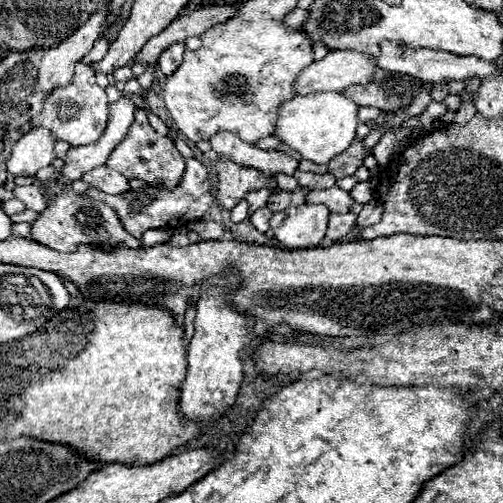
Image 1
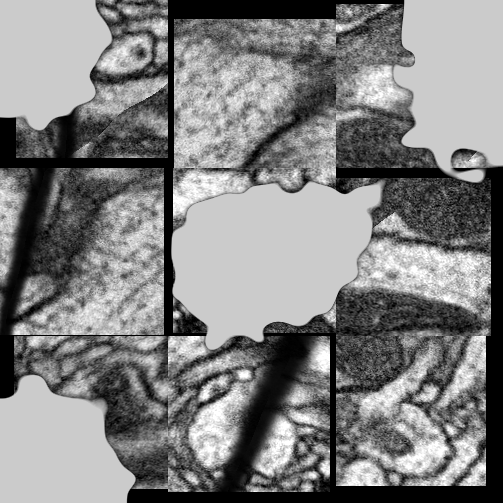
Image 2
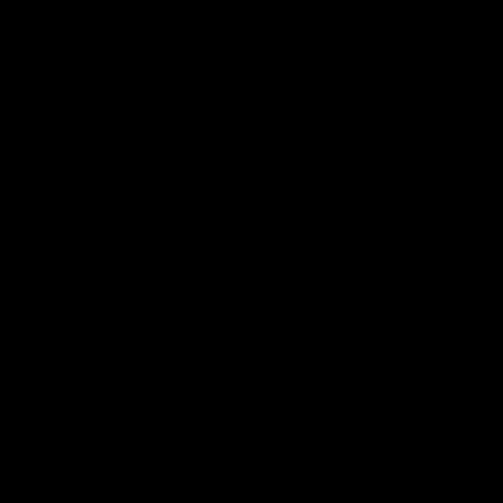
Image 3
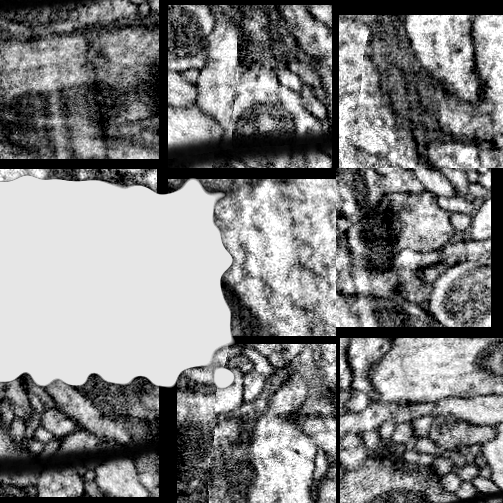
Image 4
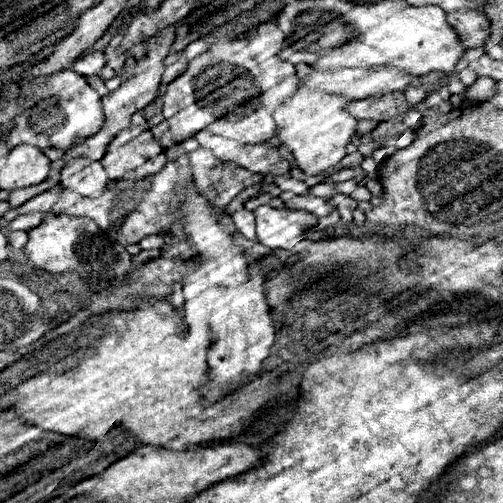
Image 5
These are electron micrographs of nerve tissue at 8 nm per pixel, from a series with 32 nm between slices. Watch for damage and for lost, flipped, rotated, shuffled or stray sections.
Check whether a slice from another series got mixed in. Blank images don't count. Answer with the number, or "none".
none

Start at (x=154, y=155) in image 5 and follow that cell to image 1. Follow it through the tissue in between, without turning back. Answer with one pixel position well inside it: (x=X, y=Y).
(x=150, y=157)

